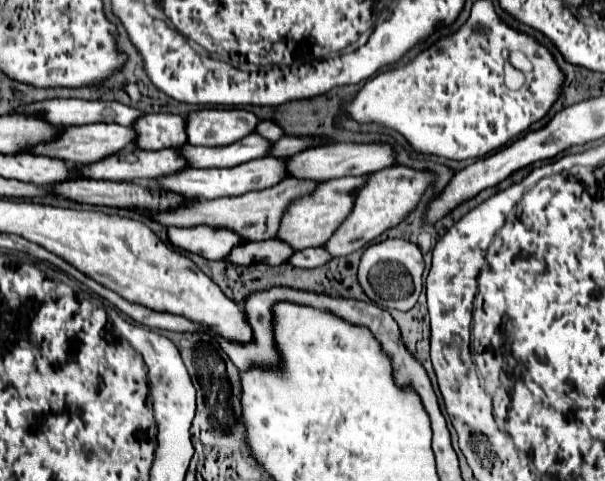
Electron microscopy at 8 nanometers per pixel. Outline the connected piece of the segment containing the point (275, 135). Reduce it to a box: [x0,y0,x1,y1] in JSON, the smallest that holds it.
[255,122,283,142]

